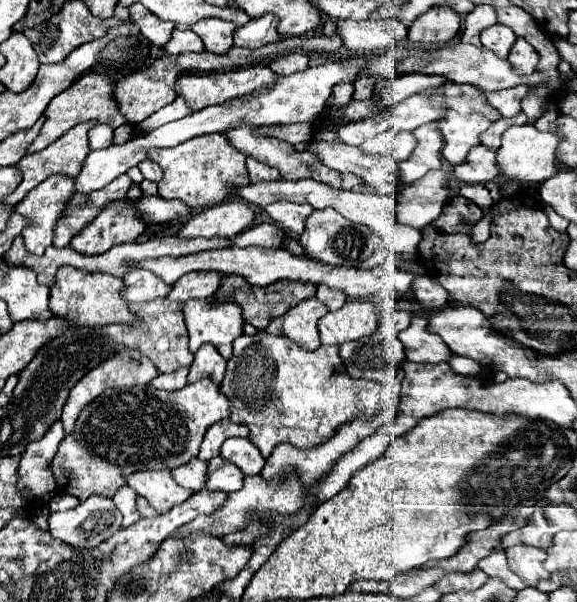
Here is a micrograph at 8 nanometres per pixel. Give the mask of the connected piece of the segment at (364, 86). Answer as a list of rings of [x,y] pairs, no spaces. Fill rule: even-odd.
[[[362,73],[362,77],[358,81],[354,81],[354,97],[356,99],[368,99],[370,95],[374,95],[374,77],[366,77]]]

